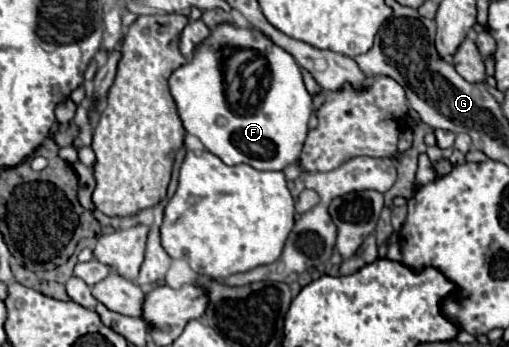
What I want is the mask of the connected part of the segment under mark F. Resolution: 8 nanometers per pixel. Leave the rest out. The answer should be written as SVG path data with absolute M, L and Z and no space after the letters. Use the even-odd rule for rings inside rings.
M221 23L211 29L211 35L197 45L193 57L175 69L169 77L169 89L177 103L179 117L187 133L201 139L205 149L215 153L225 165L251 165L259 171L283 171L289 163L295 163L301 155L305 137L307 137L307 121L311 115L311 95L305 89L301 67L297 61L279 45L275 45L267 35L263 35L255 27L237 27L233 23ZM235 49L251 49L253 51L253 71L247 81L241 81L241 91L237 101L231 103L233 95L227 95L227 81L223 73L223 59L231 55Z

